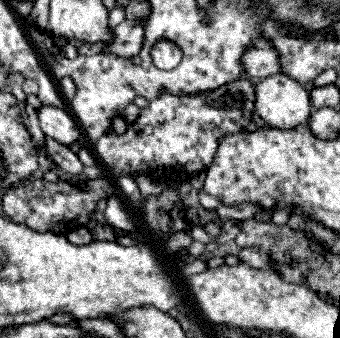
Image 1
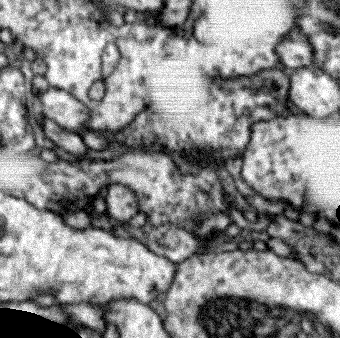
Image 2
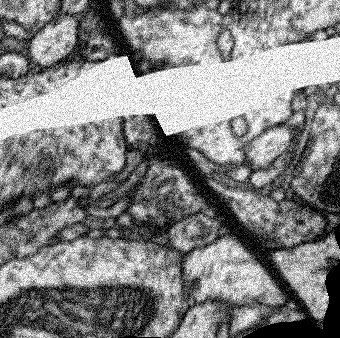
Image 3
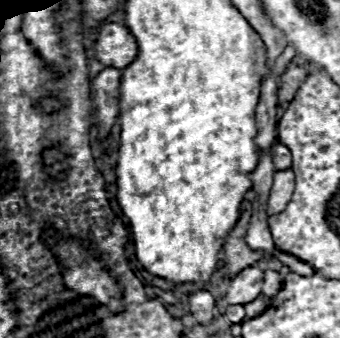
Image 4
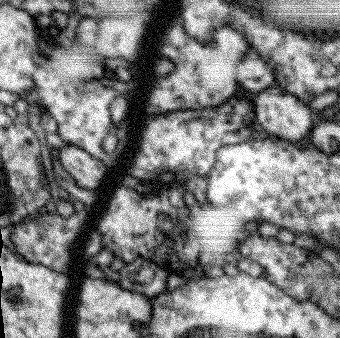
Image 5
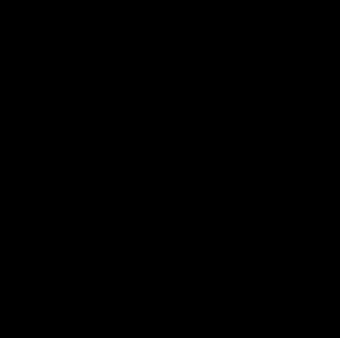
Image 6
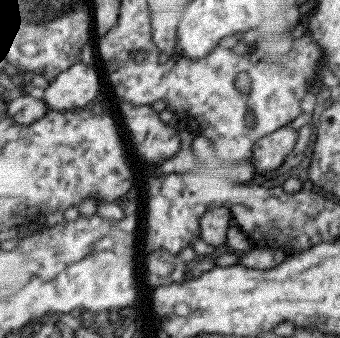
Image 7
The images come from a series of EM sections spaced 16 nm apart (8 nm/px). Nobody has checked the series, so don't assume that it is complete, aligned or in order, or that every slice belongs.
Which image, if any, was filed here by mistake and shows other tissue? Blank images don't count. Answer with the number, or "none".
4

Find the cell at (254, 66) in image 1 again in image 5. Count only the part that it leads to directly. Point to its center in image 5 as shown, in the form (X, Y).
(254, 76)

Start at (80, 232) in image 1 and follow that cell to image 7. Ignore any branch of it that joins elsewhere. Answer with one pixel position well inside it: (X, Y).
(260, 260)

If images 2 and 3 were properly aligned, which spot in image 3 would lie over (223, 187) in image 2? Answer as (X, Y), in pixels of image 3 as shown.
(141, 178)

